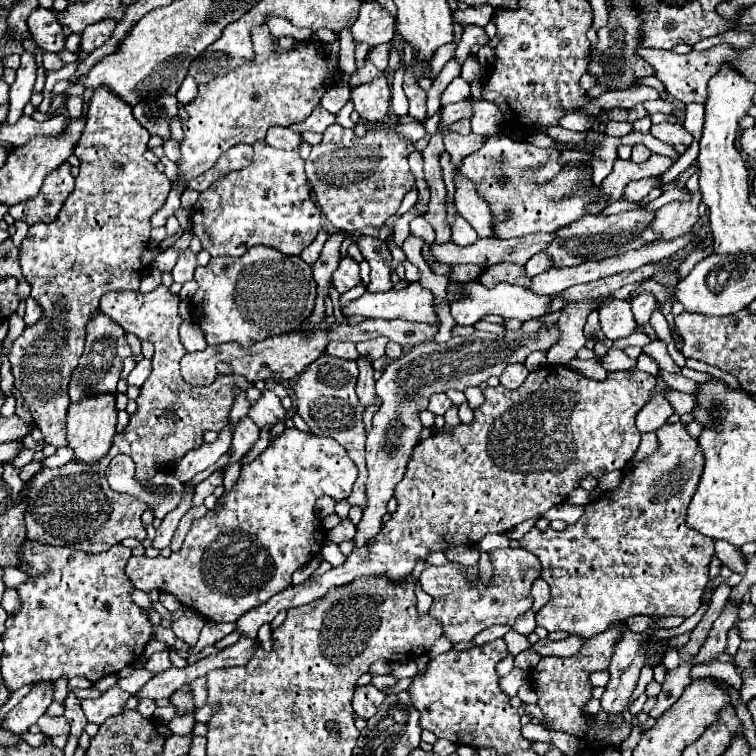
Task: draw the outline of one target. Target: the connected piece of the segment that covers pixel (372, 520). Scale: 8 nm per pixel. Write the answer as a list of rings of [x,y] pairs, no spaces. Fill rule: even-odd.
[[[528,320],[516,332],[474,332],[464,338],[450,338],[444,344],[424,342],[414,346],[406,356],[386,366],[382,378],[376,382],[376,394],[382,398],[382,408],[374,416],[372,430],[366,438],[366,466],[370,472],[366,482],[368,506],[356,528],[356,548],[366,546],[366,542],[374,538],[382,526],[382,516],[388,512],[386,504],[394,496],[394,486],[402,480],[410,454],[418,444],[418,436],[422,430],[418,414],[428,408],[430,396],[436,392],[480,386],[490,376],[500,376],[508,364],[524,364],[526,358],[536,350],[548,352],[554,342],[558,342],[556,324],[546,326],[542,320]]]

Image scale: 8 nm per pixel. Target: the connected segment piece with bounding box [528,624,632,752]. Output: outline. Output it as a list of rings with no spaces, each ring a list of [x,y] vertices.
[[[616,624],[616,626],[612,626],[612,630],[606,630],[594,638],[586,640],[582,652],[578,652],[570,658],[556,658],[556,656],[542,658],[538,662],[538,666],[528,674],[528,682],[534,688],[534,692],[538,694],[538,706],[544,714],[546,726],[550,730],[562,730],[562,732],[568,732],[568,734],[584,740],[588,744],[590,752],[598,752],[606,746],[618,748],[632,732],[632,726],[626,720],[622,720],[620,724],[612,722],[608,726],[602,726],[596,722],[596,716],[584,712],[584,706],[592,698],[590,674],[598,672],[598,670],[606,670],[610,666],[614,644],[622,636],[622,630],[620,630],[622,626],[624,624]]]

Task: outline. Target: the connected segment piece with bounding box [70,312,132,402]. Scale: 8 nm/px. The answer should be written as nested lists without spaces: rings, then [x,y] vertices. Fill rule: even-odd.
[[[98,314],[92,318],[86,326],[86,348],[80,358],[78,368],[72,372],[70,380],[70,400],[82,400],[90,394],[100,394],[100,392],[116,392],[116,384],[120,380],[122,364],[124,360],[132,356],[132,350],[126,342],[126,332],[106,314]]]

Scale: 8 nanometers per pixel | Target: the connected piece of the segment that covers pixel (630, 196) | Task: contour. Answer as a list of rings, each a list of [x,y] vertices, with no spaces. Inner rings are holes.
[[[654,176],[654,178],[642,178],[636,182],[630,182],[624,190],[624,200],[630,202],[640,202],[642,198],[646,198],[650,194],[650,190],[660,188],[662,186],[662,176]]]

